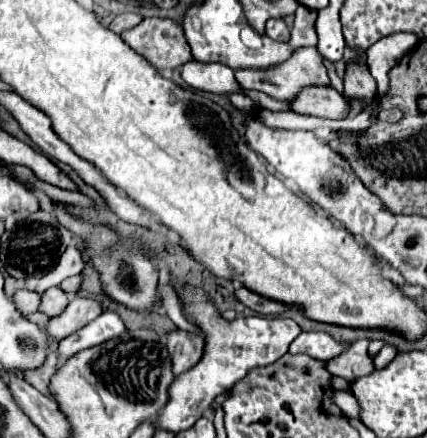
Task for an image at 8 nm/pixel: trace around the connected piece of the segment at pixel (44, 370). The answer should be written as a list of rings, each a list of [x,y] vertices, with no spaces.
[[[50,351],[45,359],[45,363],[39,367],[39,369],[23,369],[23,377],[39,391],[43,391],[45,395],[49,395],[47,391],[47,385],[49,385],[49,379],[51,375],[55,373],[55,369],[58,369],[57,353]]]

